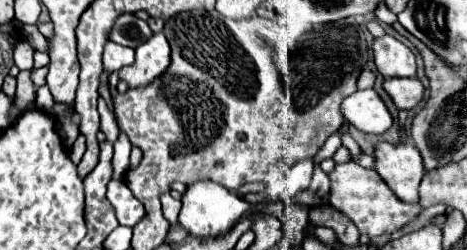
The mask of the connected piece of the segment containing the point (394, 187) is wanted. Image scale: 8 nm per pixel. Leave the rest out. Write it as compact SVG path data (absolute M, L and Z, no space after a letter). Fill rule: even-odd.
M411 141L399 145L377 143L375 161L375 171L401 201L419 201L419 183L425 175L425 167L417 147Z

